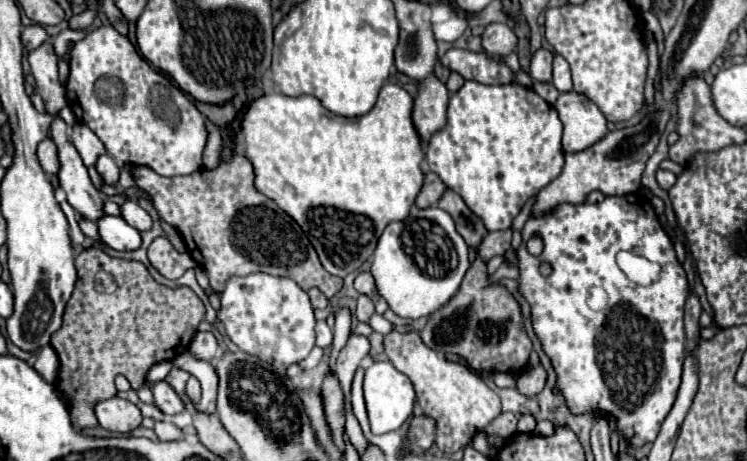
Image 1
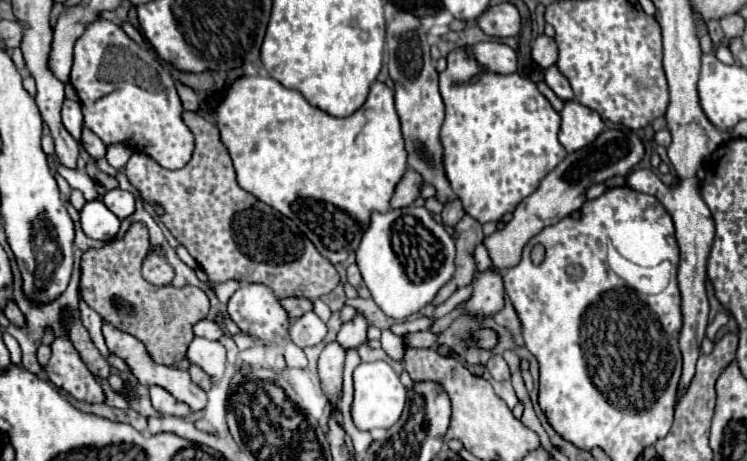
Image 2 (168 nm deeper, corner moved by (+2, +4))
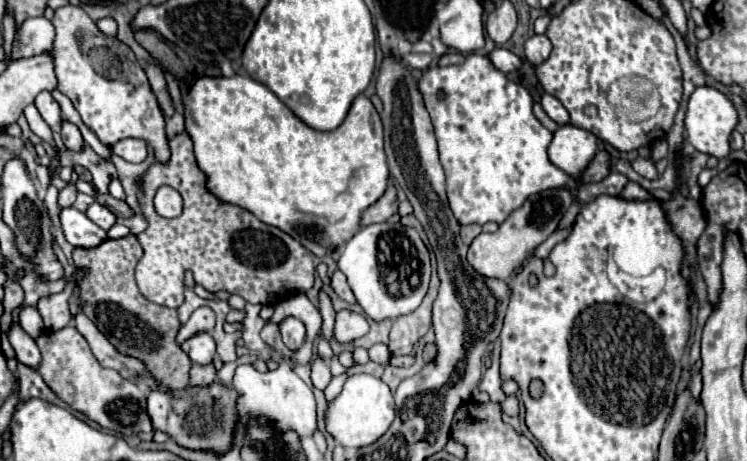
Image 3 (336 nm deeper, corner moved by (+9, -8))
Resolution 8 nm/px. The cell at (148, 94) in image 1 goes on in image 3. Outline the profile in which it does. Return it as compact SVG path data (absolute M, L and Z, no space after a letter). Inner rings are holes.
M66 4L58 8L52 24L56 28L52 56L58 90L72 100L74 108L82 116L82 122L106 146L124 138L144 140L154 150L156 162L168 164L170 146L164 114L134 52L116 36L100 32L80 6Z

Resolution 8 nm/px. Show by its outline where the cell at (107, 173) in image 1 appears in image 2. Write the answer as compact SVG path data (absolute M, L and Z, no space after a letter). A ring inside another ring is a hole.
M83 126L83 140L81 140L81 144L89 152L89 156L93 156L95 160L99 160L99 158L105 156L105 144L87 126Z

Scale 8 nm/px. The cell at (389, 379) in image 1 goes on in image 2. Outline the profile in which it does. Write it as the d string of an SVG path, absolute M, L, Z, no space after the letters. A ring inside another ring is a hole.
M361 362L353 372L353 390L351 418L359 430L391 428L399 420L407 400L407 390L387 362Z

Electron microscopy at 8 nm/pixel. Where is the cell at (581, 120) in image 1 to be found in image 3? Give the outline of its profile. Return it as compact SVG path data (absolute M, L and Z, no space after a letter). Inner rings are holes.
M564 124L554 132L554 138L548 146L548 156L554 166L564 170L568 176L578 176L588 160L598 150L598 138L574 124Z

